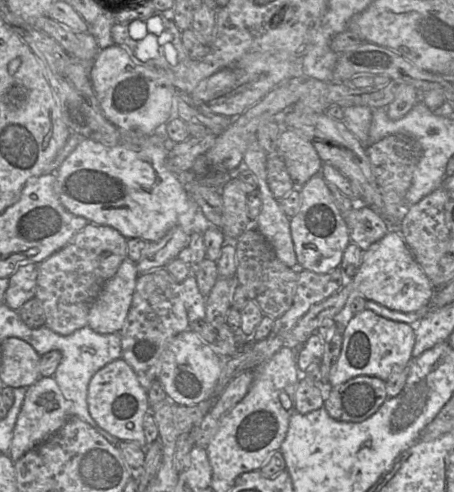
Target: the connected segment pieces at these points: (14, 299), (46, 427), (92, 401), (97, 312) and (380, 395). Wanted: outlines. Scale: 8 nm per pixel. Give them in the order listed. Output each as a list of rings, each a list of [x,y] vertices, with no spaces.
[[[28,263],[19,266],[9,276],[9,284],[5,292],[5,304],[14,310],[35,296],[37,286],[37,265]]]
[[[41,376],[27,387],[18,414],[9,448],[9,456],[15,462],[26,452],[41,444],[57,432],[71,416],[71,404],[63,396],[53,376]]]
[[[118,358],[99,369],[88,385],[88,410],[94,421],[119,440],[148,446],[144,431],[144,415],[150,410],[147,390],[139,383],[134,370],[123,358]]]
[[[126,257],[90,307],[88,326],[92,330],[100,334],[120,331],[132,303],[138,276],[136,263]]]
[[[360,375],[329,389],[324,407],[338,421],[362,422],[372,416],[387,398],[384,380]]]

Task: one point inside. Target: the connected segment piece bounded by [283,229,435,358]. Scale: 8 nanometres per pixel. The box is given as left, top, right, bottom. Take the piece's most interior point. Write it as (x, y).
(389, 275)

